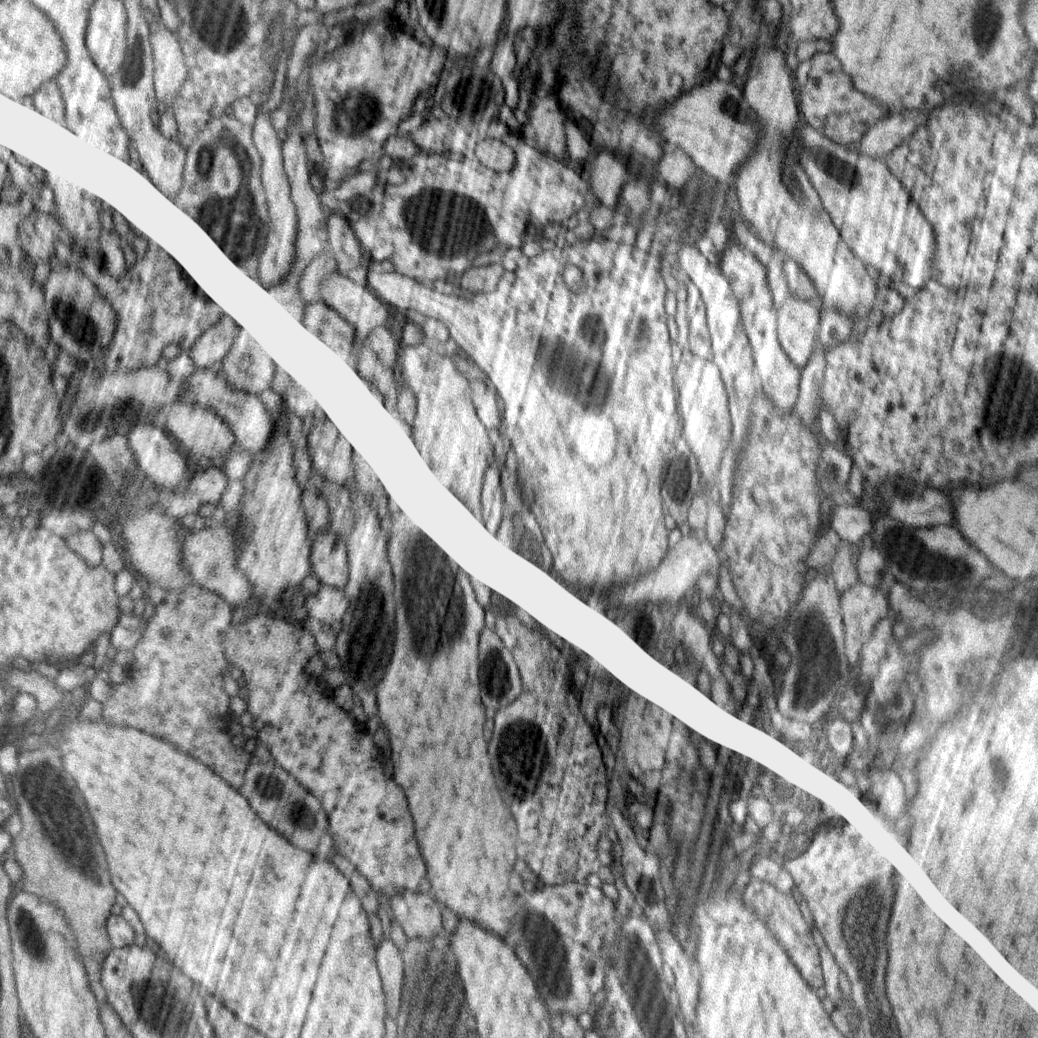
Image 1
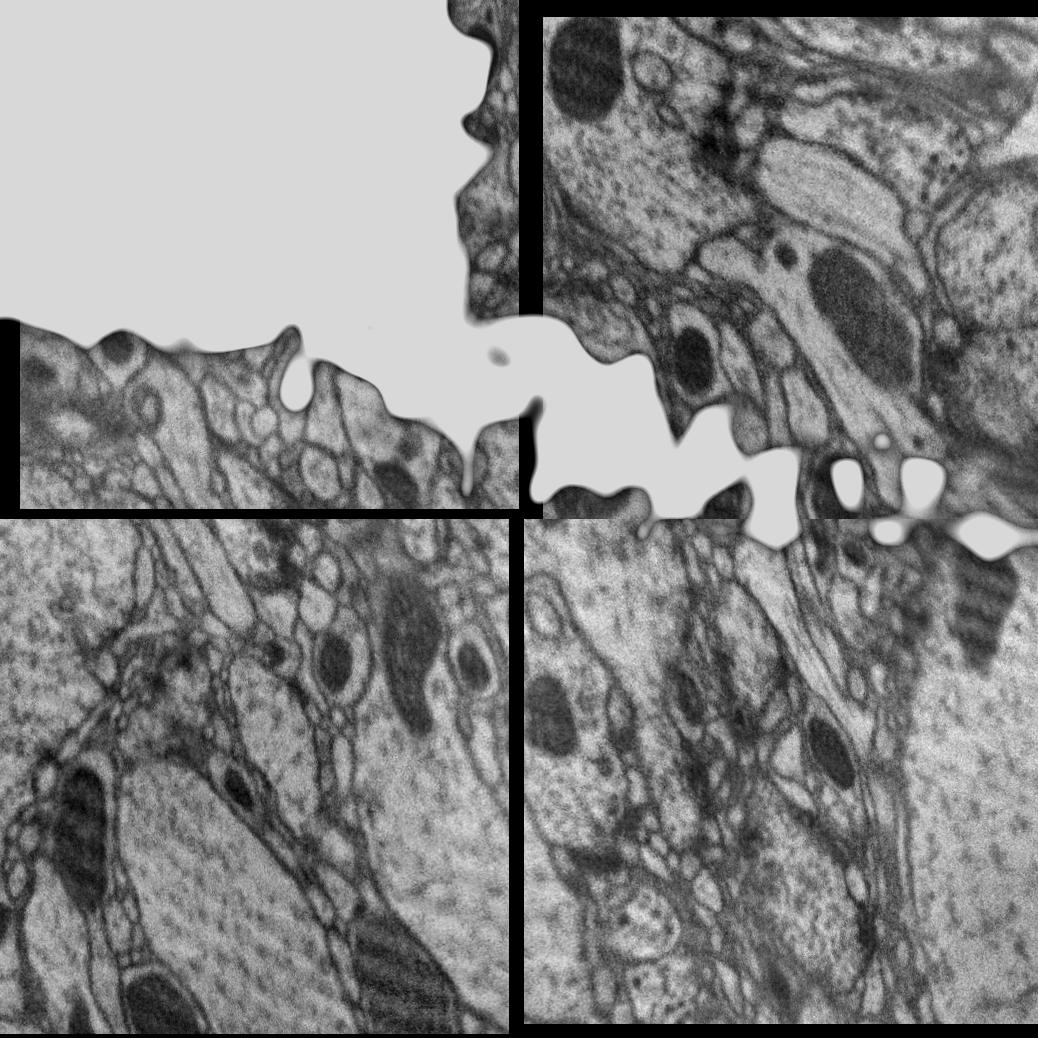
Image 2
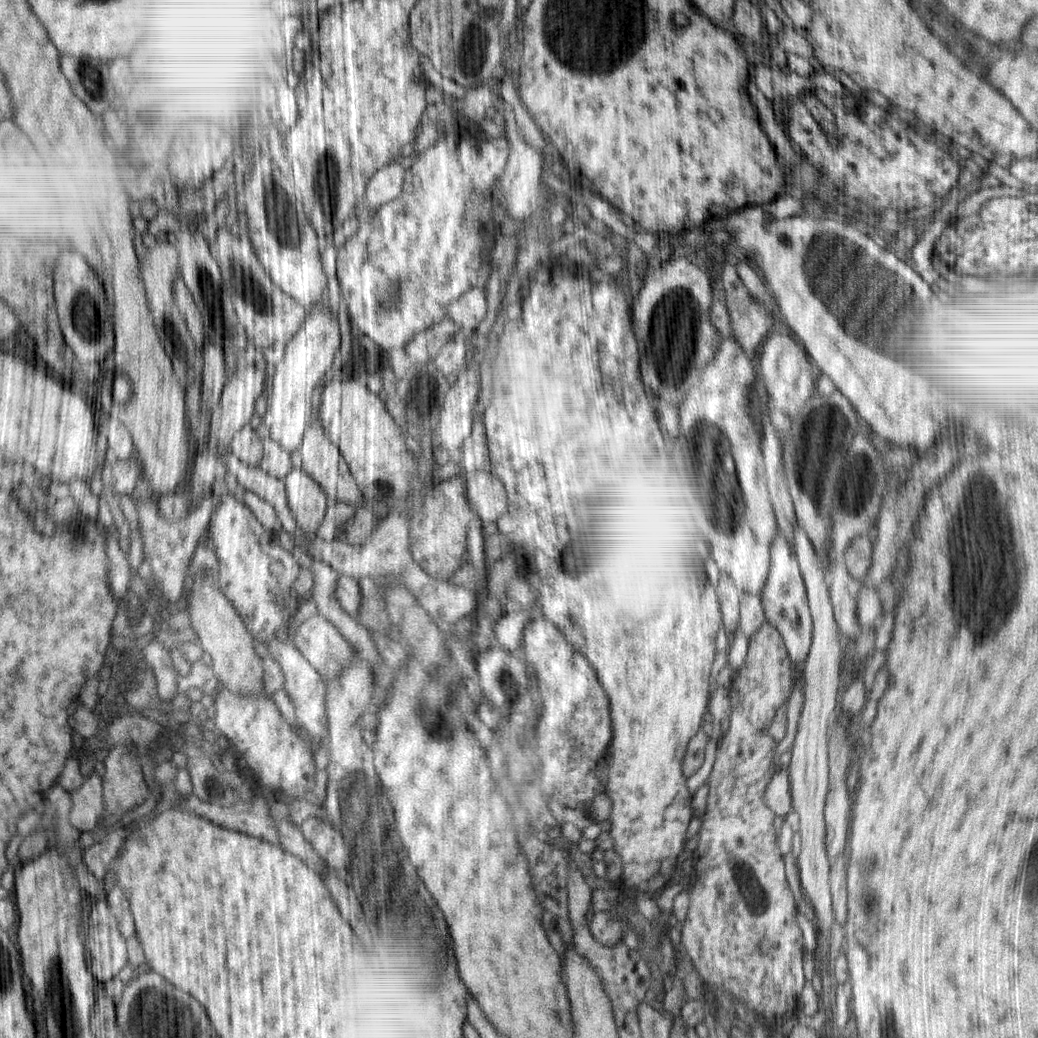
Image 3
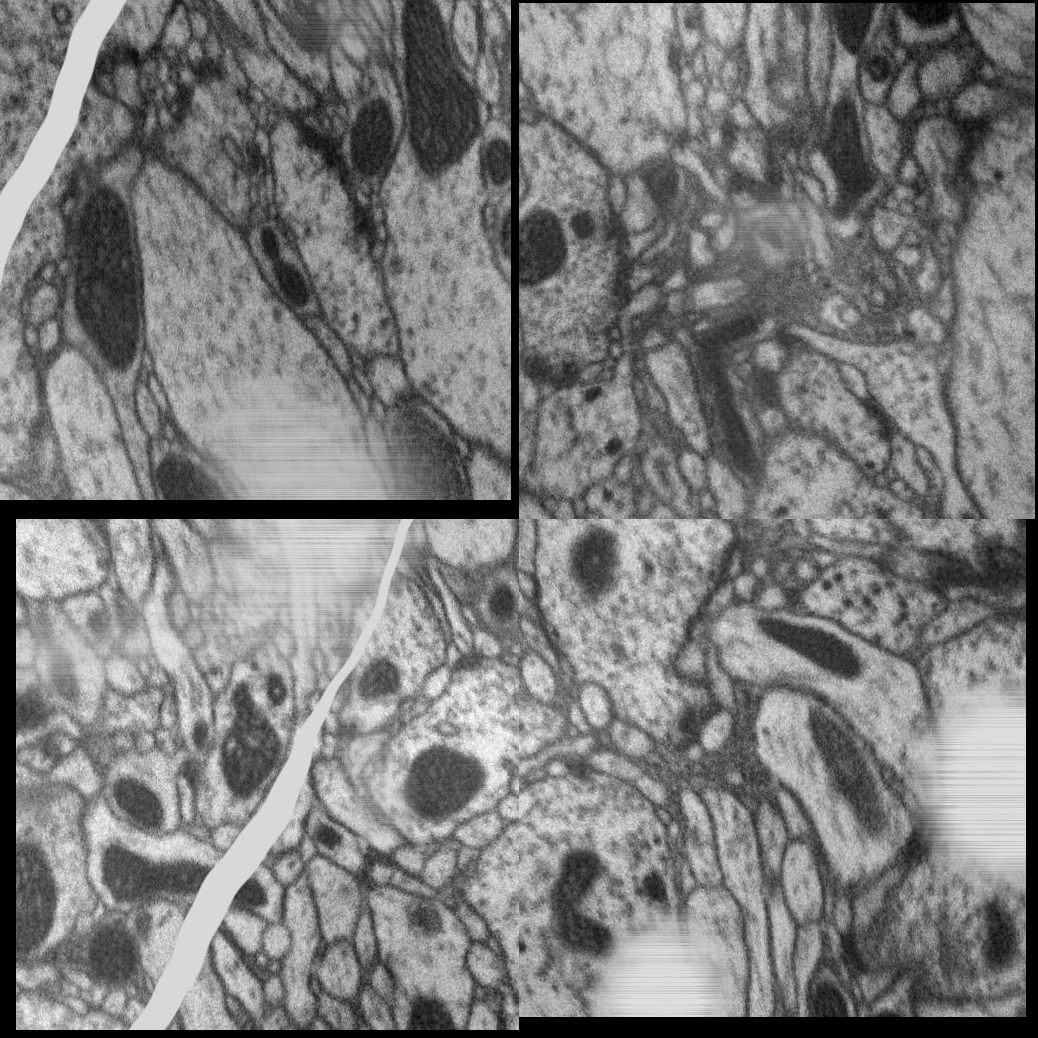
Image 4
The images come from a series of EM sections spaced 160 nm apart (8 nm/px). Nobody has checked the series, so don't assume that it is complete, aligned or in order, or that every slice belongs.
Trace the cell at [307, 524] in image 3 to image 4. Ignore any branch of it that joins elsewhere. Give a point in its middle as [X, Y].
[338, 971]

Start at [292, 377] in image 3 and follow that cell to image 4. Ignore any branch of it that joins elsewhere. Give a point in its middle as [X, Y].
[298, 969]

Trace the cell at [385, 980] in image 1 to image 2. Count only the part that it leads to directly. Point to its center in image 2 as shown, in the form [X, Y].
[340, 953]

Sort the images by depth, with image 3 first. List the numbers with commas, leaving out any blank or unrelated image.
3, 2, 4, 1

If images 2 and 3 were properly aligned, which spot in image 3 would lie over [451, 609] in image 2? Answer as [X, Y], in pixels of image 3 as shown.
[484, 624]

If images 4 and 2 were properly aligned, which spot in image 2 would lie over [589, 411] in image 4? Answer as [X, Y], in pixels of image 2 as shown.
[632, 913]

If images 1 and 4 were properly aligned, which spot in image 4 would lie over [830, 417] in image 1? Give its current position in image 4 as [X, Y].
[827, 955]

